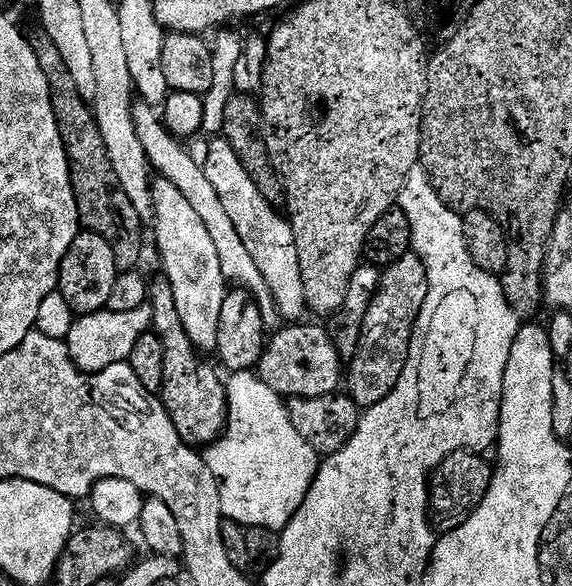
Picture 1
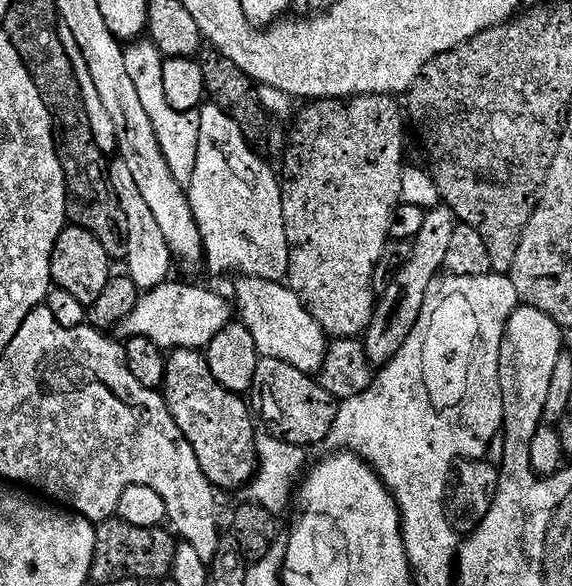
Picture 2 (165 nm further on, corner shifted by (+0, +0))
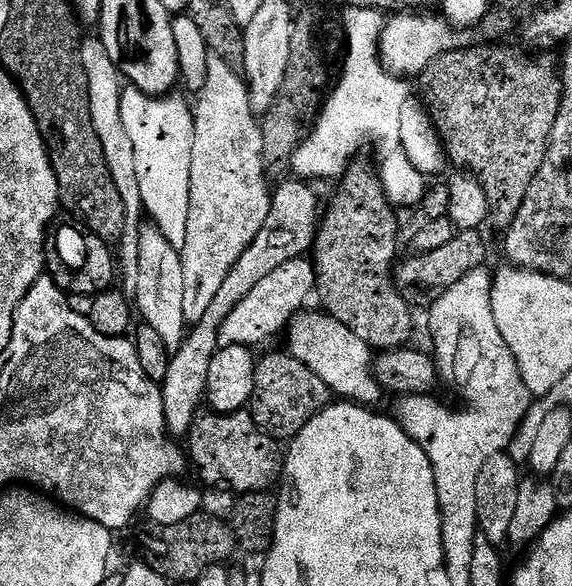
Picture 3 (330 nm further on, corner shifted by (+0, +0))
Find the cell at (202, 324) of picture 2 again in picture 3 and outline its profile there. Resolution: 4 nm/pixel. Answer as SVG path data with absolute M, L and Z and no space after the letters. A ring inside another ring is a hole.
M291 263L284 268L274 270L274 274L266 274L250 294L230 310L230 314L220 323L218 344L220 348L243 348L260 344L267 336L283 329L301 311L304 304L304 284L300 281L297 265ZM300 308L300 309L299 309Z

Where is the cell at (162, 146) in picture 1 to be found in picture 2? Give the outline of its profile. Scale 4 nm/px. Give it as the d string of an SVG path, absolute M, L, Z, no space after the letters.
M241 275L239 279L234 308L246 330L250 330L261 357L290 362L290 366L309 374L319 373L324 355L328 353L329 341L316 319L304 309L304 303L292 293L291 287L284 282L253 276Z

